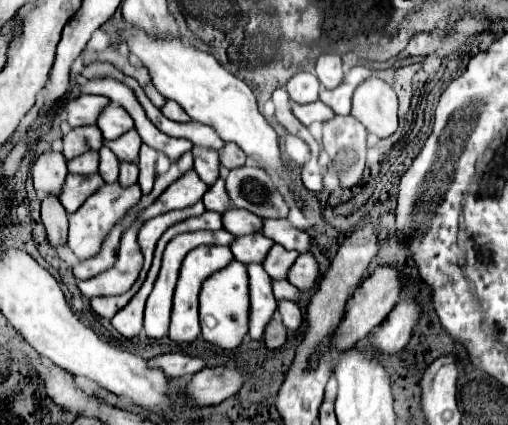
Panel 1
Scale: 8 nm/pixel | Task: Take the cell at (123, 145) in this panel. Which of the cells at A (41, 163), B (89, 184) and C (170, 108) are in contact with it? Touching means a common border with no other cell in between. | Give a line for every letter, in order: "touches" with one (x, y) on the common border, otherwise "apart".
A: apart
B: apart
C: apart

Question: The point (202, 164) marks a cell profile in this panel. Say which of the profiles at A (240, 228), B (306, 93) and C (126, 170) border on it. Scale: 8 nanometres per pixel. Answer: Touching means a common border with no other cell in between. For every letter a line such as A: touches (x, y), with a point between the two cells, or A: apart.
A: apart
B: apart
C: apart

